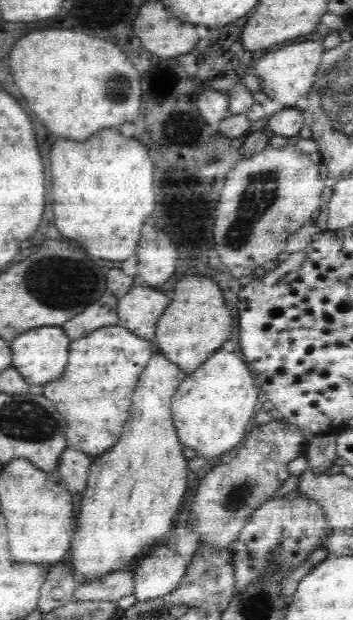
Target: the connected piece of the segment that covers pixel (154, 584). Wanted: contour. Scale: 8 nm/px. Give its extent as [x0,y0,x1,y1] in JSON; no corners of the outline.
[134,545,187,601]

